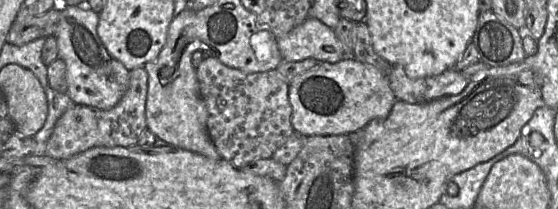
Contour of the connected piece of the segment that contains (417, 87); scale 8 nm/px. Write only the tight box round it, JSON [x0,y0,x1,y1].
[388,65,470,104]

